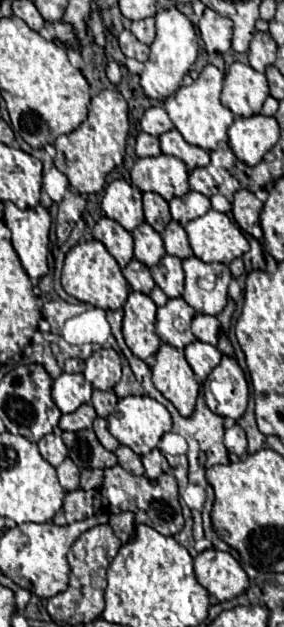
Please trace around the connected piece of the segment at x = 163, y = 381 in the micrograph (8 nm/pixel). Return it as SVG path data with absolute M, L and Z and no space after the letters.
M162 344L158 354L154 356L152 366L152 382L154 386L168 398L180 416L188 418L194 412L196 398L200 392L200 384L196 382L196 376L186 362L184 354L180 350L174 350L174 346Z

